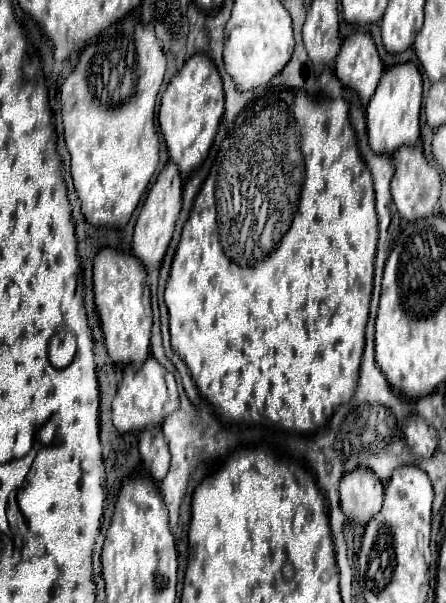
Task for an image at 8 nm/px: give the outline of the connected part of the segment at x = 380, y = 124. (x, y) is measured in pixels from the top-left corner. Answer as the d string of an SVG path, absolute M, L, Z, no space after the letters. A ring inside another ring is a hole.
M413 62L389 66L367 104L367 134L373 152L391 156L403 144L415 144L419 140L419 112L421 112L423 84L421 74Z

